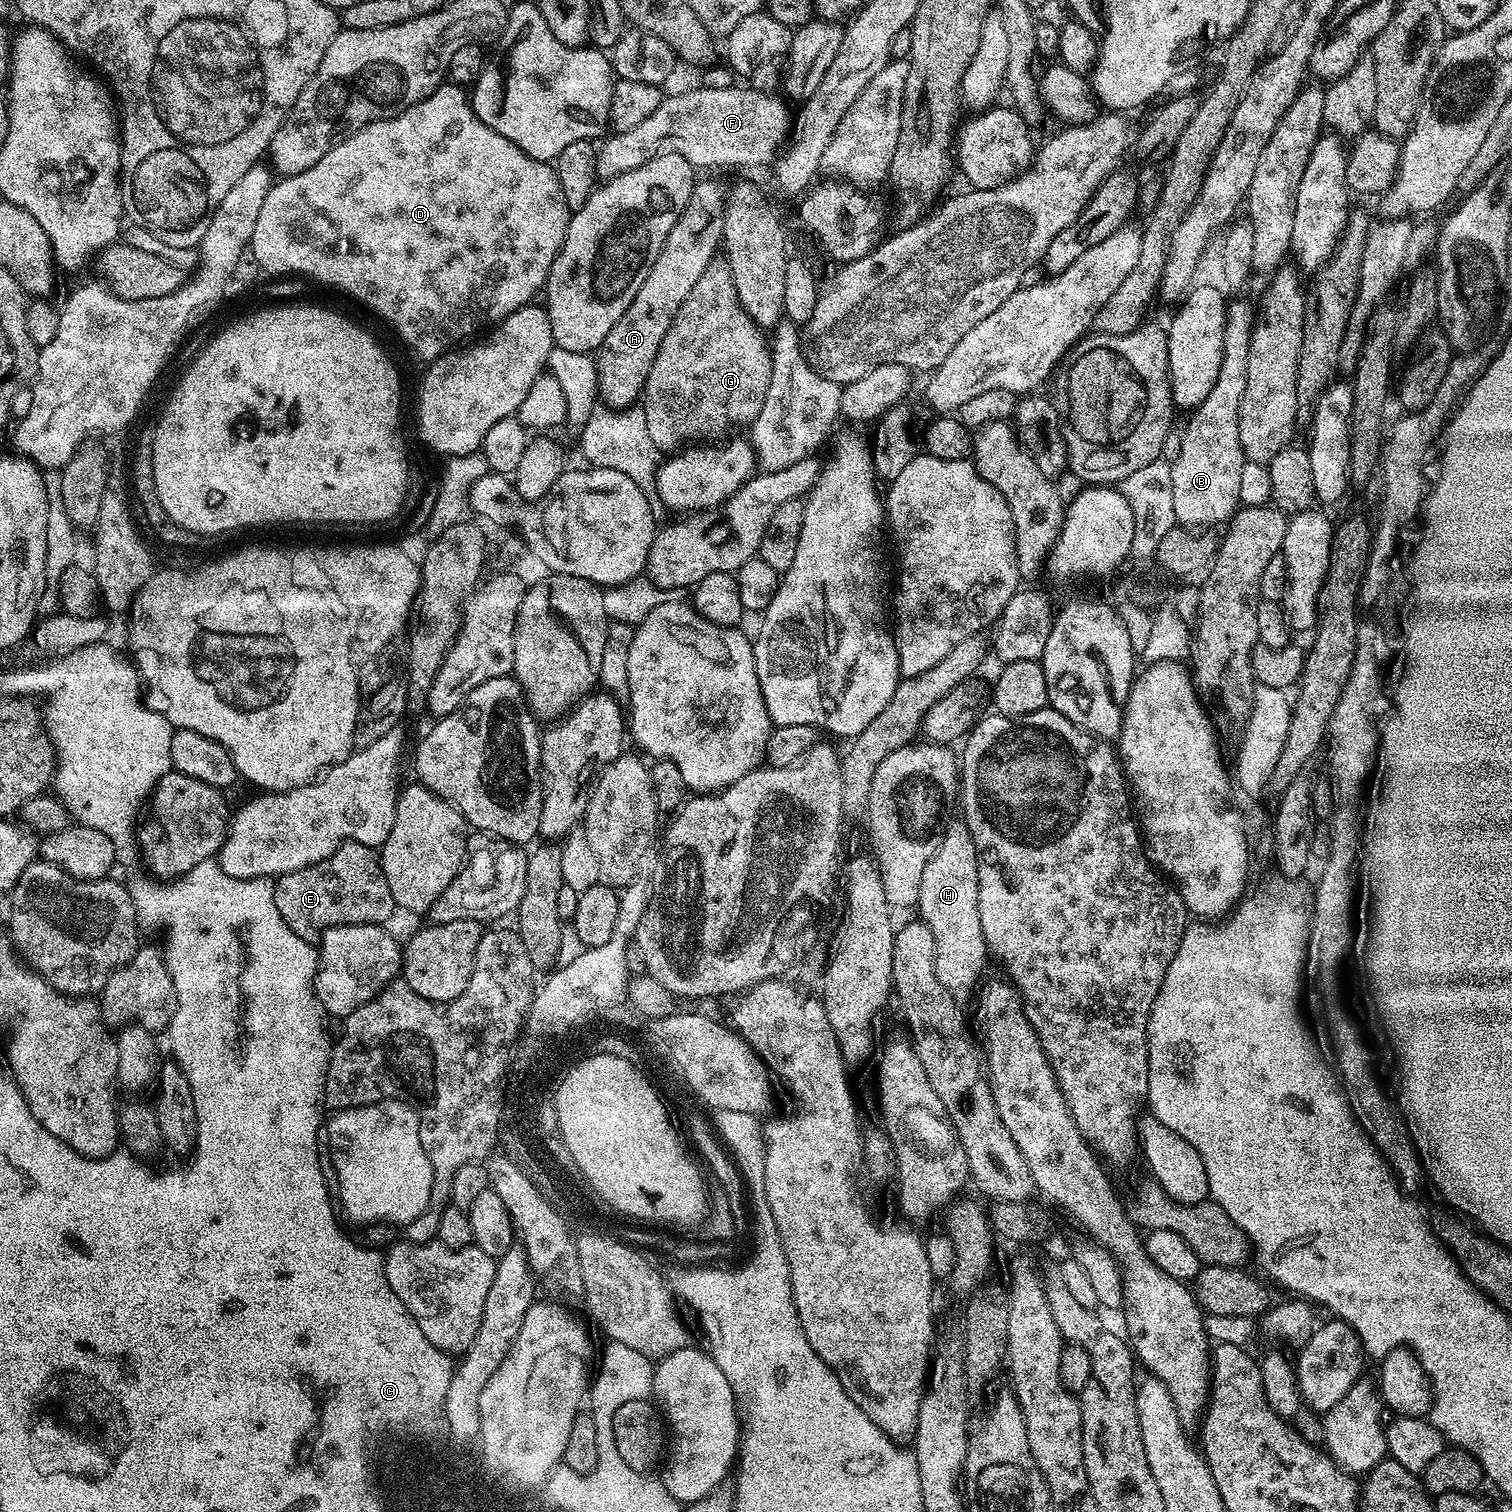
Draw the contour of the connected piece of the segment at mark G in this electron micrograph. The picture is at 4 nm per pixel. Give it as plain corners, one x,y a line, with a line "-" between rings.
727,259
713,260
678,310
644,383
642,407
646,414
646,430
650,430
650,439
656,449
672,454
685,442
695,441
692,440
695,436
708,436
746,420
755,421
762,410
762,402
766,402
772,373
772,350
764,336
765,331
752,321
750,314
746,314
742,302
738,302
738,290
734,290
734,278

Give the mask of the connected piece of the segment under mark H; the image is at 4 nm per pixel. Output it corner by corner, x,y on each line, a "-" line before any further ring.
963,818
949,819
944,837
934,850
934,858
922,870
922,886
918,886
919,919
930,926
936,947
936,973
938,980
949,992
961,994
977,985
984,959
990,946
982,934
982,918
978,914
978,849
970,834
970,826

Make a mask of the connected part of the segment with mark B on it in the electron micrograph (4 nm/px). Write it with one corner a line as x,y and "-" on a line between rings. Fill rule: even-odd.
1248,300
1227,301
1226,326
1222,338
1222,367
1206,402
1191,413
1188,429
1180,440
1176,457
1171,457
1170,487
1174,489
1174,514
1180,526
1217,526
1232,519
1241,507
1238,485
1244,465
1242,442
1238,438
1238,406
1246,391
1246,362
1250,358
1252,327
1257,309

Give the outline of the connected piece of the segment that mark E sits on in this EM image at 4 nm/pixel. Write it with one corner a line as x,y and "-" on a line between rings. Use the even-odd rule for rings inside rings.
353,840
348,841
334,854
330,854
330,858
279,877
274,884
274,902
286,926
290,926
290,930
294,930
298,938
309,942
319,941
327,928
337,928
343,924
387,925
392,912
397,911
394,898
390,894
390,885
386,882
386,874
380,865
379,851

